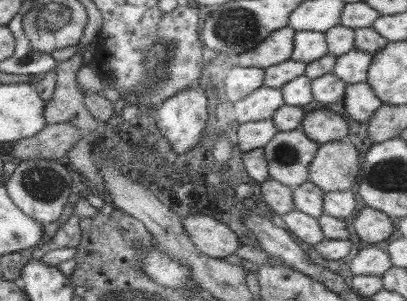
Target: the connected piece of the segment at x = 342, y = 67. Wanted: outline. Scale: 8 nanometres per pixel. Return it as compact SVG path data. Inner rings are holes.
M354 47L348 53L336 58L333 74L346 84L368 81L368 68L373 54Z

